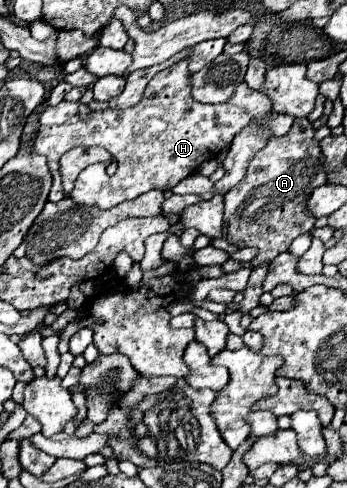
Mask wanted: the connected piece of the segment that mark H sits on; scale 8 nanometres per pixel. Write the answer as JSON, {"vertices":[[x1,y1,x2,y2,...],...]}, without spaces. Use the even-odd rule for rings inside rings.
{"vertices":[[182,59,170,69,156,73,146,87,144,97,128,109,92,111,88,117,76,113,62,125,40,127,34,139,34,151,48,157,48,167,54,177,50,201,60,201,64,197,58,159,76,145,104,147,112,157,118,157,118,171,114,175,106,174,105,166,89,166,80,173,70,193,70,199,74,199,76,205,110,209,122,201,132,201,150,189,172,189,184,177,192,175,200,163,216,157,228,147,234,135,252,119,270,111,270,99,248,89,246,83,236,89,236,95,232,95,228,105,202,105,192,99,190,81,192,73,188,71,188,59]]}

